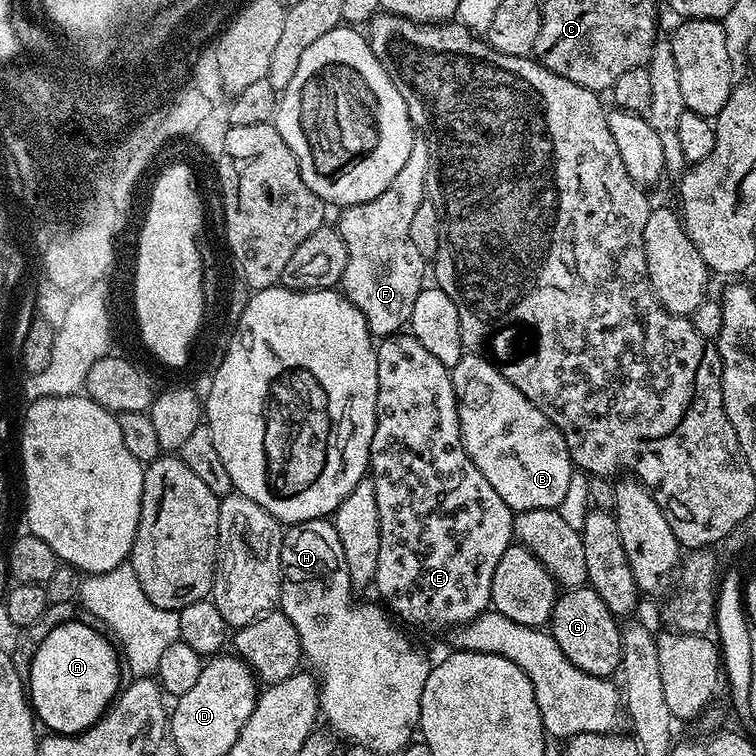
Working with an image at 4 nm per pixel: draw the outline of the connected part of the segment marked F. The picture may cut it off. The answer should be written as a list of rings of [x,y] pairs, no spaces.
[[[413,139],[410,158],[406,158],[406,166],[394,178],[394,182],[378,198],[370,198],[370,202],[361,204],[349,204],[343,209],[338,223],[340,237],[344,239],[346,246],[346,270],[342,274],[339,287],[342,289],[348,301],[366,318],[368,331],[373,337],[383,338],[397,335],[409,323],[411,311],[414,310],[415,299],[422,288],[425,287],[424,264],[426,257],[418,254],[418,246],[410,239],[410,221],[413,220],[418,206],[426,198],[428,187],[426,186],[426,174],[430,166],[432,150],[427,139]]]

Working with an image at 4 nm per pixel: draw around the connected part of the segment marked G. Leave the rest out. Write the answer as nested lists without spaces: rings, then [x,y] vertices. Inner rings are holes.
[[[591,586],[561,591],[552,611],[550,631],[554,642],[586,674],[612,678],[621,667],[621,625]]]

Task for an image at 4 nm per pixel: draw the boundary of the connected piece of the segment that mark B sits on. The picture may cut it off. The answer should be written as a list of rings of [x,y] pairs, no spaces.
[[[464,354],[456,365],[450,368],[452,385],[456,391],[456,405],[458,406],[458,418],[460,419],[460,433],[466,454],[482,470],[482,478],[494,486],[498,498],[506,502],[506,506],[512,508],[513,513],[530,510],[542,510],[543,508],[559,509],[560,503],[568,496],[572,488],[572,472],[574,465],[570,458],[570,450],[562,438],[562,434],[522,394],[513,384],[506,382],[502,374],[492,364],[492,361],[480,354]]]

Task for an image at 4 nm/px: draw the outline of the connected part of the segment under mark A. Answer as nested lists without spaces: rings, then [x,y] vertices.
[[[80,618],[68,620],[62,626],[50,630],[50,634],[46,634],[42,646],[38,646],[34,654],[30,674],[26,678],[26,692],[30,697],[30,707],[35,719],[43,727],[45,724],[48,727],[45,729],[52,734],[75,736],[77,732],[85,732],[108,711],[122,688],[122,683],[120,684],[122,660],[113,641],[99,627],[91,628],[90,625],[83,624],[82,620]]]

